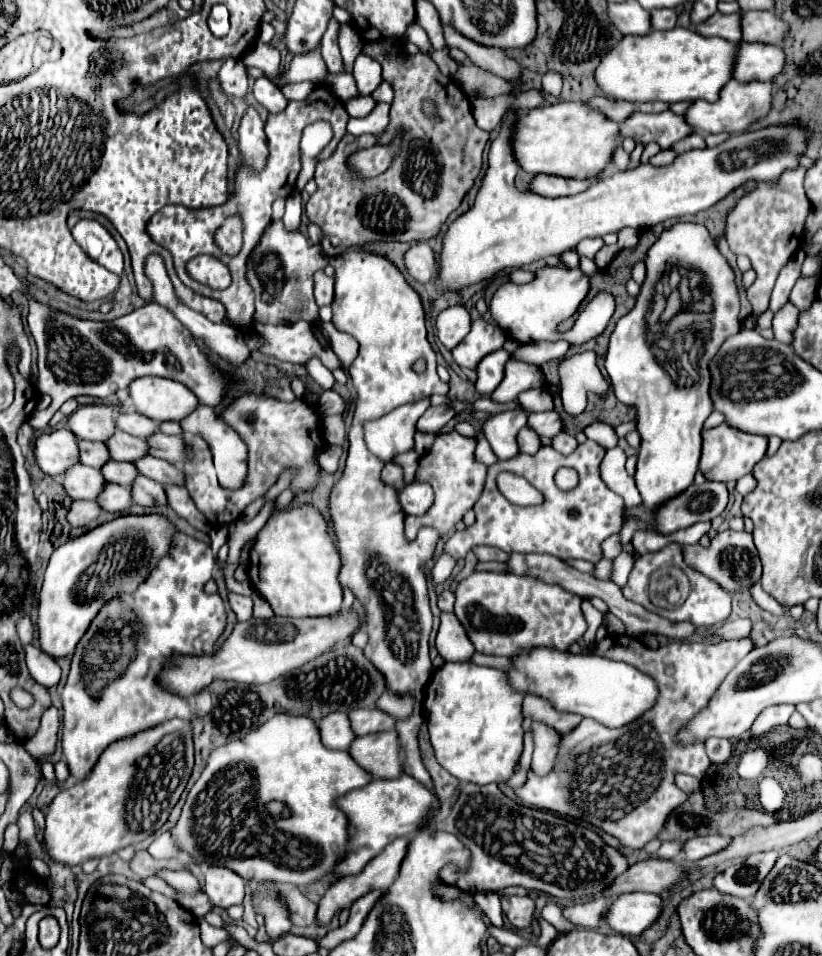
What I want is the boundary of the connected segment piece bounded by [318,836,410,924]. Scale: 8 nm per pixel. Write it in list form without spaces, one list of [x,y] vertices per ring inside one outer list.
[[[396,838],[392,844],[388,844],[378,856],[374,856],[366,866],[364,866],[364,870],[360,872],[360,874],[354,874],[354,876],[346,876],[346,878],[342,878],[342,880],[338,880],[328,892],[326,892],[326,896],[320,900],[320,904],[318,904],[318,922],[320,924],[328,924],[330,920],[332,920],[332,916],[338,912],[338,910],[342,910],[342,908],[350,908],[350,904],[356,900],[356,898],[360,898],[360,896],[364,896],[364,894],[368,894],[368,892],[372,892],[372,890],[376,890],[376,888],[390,888],[392,886],[392,882],[396,880],[396,874],[400,874],[400,864],[402,864],[402,860],[404,860],[404,856],[408,854],[408,844],[410,844],[410,838]]]

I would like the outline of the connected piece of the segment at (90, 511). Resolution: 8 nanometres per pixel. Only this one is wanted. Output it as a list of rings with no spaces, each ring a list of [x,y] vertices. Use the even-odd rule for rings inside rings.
[[[78,500],[78,502],[72,502],[72,506],[70,506],[68,522],[70,522],[74,528],[78,528],[78,526],[88,526],[88,524],[94,522],[100,514],[102,514],[100,504]]]

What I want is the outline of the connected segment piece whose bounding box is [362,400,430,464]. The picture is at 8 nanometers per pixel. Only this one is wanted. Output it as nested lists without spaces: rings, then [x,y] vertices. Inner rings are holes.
[[[420,400],[414,404],[406,404],[402,408],[392,410],[390,414],[368,420],[362,424],[366,446],[380,462],[392,462],[402,452],[412,450],[414,446],[414,424],[430,406],[428,400]]]

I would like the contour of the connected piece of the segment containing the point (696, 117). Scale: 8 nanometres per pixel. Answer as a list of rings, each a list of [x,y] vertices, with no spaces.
[[[730,80],[722,88],[718,102],[696,100],[688,108],[686,120],[688,120],[688,124],[692,124],[700,132],[708,132],[708,134],[718,134],[718,132],[742,134],[754,122],[758,122],[764,116],[768,116],[770,110],[772,110],[772,84],[770,82],[748,82],[748,84],[740,84],[738,80]]]

